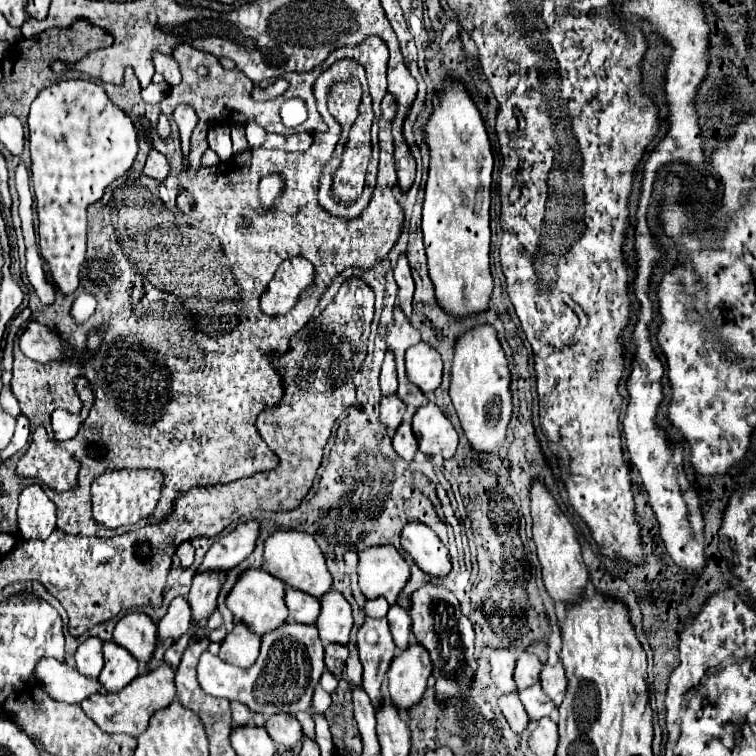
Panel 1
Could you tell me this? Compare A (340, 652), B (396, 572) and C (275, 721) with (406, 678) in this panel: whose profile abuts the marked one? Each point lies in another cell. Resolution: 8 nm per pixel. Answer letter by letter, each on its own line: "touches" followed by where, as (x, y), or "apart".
A: apart
B: apart
C: apart

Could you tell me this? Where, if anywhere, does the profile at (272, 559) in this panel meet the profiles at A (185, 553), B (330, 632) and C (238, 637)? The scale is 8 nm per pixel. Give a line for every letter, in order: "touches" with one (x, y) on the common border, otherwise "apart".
A: apart
B: touches (325, 591)
C: apart

